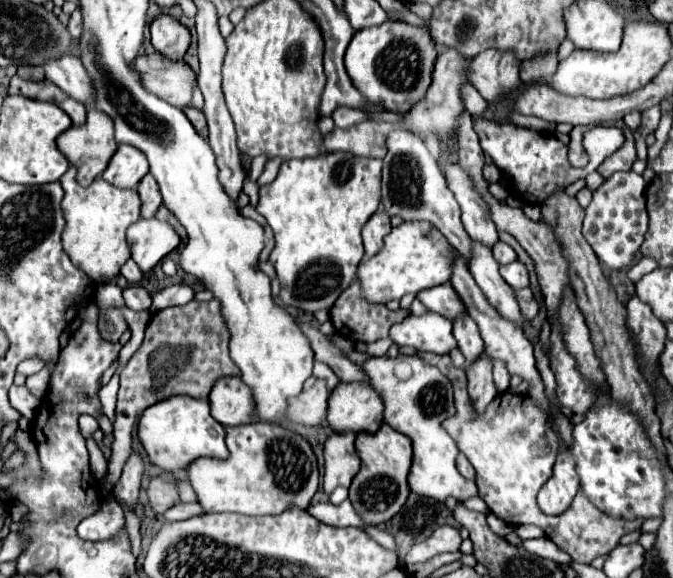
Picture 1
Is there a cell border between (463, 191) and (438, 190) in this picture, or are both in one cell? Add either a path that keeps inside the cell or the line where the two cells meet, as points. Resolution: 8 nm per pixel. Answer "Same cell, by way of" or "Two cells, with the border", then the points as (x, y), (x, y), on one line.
Two cells, with the border (441, 161), (440, 166), (447, 179), (448, 187), (450, 191), (454, 192), (454, 197), (460, 206), (464, 229), (472, 240)

